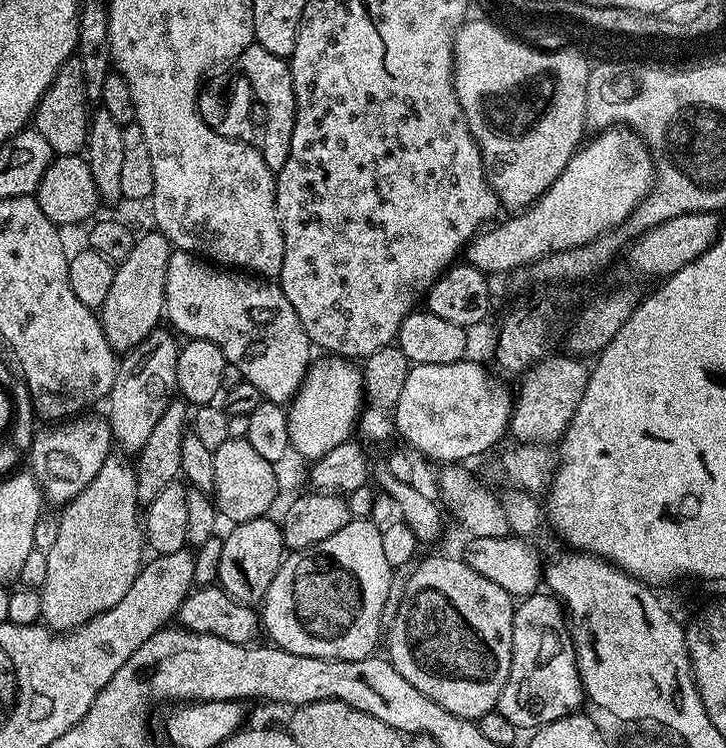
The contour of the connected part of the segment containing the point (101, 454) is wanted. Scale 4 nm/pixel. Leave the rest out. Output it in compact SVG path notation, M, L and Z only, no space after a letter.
M84 412L69 417L46 432L37 431L33 437L32 447L28 450L30 468L49 503L65 504L74 499L94 480L111 455L114 446L112 428L107 417L94 413Z

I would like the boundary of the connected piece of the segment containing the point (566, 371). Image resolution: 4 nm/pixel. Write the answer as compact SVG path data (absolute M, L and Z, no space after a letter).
M563 354L564 356L552 355L547 355L543 360L536 361L521 375L520 390L516 392L508 431L510 436L513 435L517 439L517 443L546 446L551 444L552 441L555 443L558 439L561 439L577 412L583 394L586 392L586 383L589 381L589 367L581 359L568 354Z

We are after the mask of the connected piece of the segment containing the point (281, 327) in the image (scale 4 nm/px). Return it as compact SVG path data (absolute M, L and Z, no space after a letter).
M176 250L173 251L170 262L166 266L164 311L167 323L181 337L184 335L184 338L188 340L214 342L214 346L222 350L225 361L238 366L241 377L249 380L260 391L263 399L287 405L296 397L300 383L304 381L304 376L308 373L314 348L302 322L298 322L298 314L294 314L294 306L286 302L286 294L279 283L269 282L267 279L257 278L240 270L229 270L193 253Z

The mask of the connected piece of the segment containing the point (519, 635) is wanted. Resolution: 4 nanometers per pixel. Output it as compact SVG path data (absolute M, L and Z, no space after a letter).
M540 590L531 596L523 597L515 605L516 613L514 614L514 638L512 639L512 661L510 662L510 674L506 678L506 686L502 690L500 695L500 703L498 705L498 711L502 714L502 718L506 718L506 722L510 722L517 730L535 730L540 728L543 724L549 724L554 722L558 718L563 716L571 716L577 711L576 708L580 703L585 703L586 697L584 694L584 687L580 681L580 675L578 674L578 666L576 665L576 651L572 645L572 633L568 627L568 621L566 619L566 613L563 604L556 599L555 596L549 594L547 591Z

